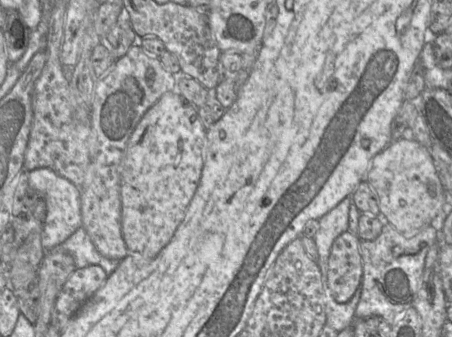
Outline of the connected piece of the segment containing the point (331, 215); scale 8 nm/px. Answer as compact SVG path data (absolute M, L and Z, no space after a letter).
M347 196L319 219L319 228L313 239L318 250L317 264L322 278L327 278L328 259L334 240L348 231L351 203L351 197Z

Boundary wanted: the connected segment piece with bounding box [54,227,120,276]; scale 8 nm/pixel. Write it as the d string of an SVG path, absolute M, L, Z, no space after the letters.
M83 227L77 229L66 241L54 250L64 251L70 254L77 269L90 265L98 265L104 269L106 274L111 275L118 267L120 261L112 260L102 256Z

